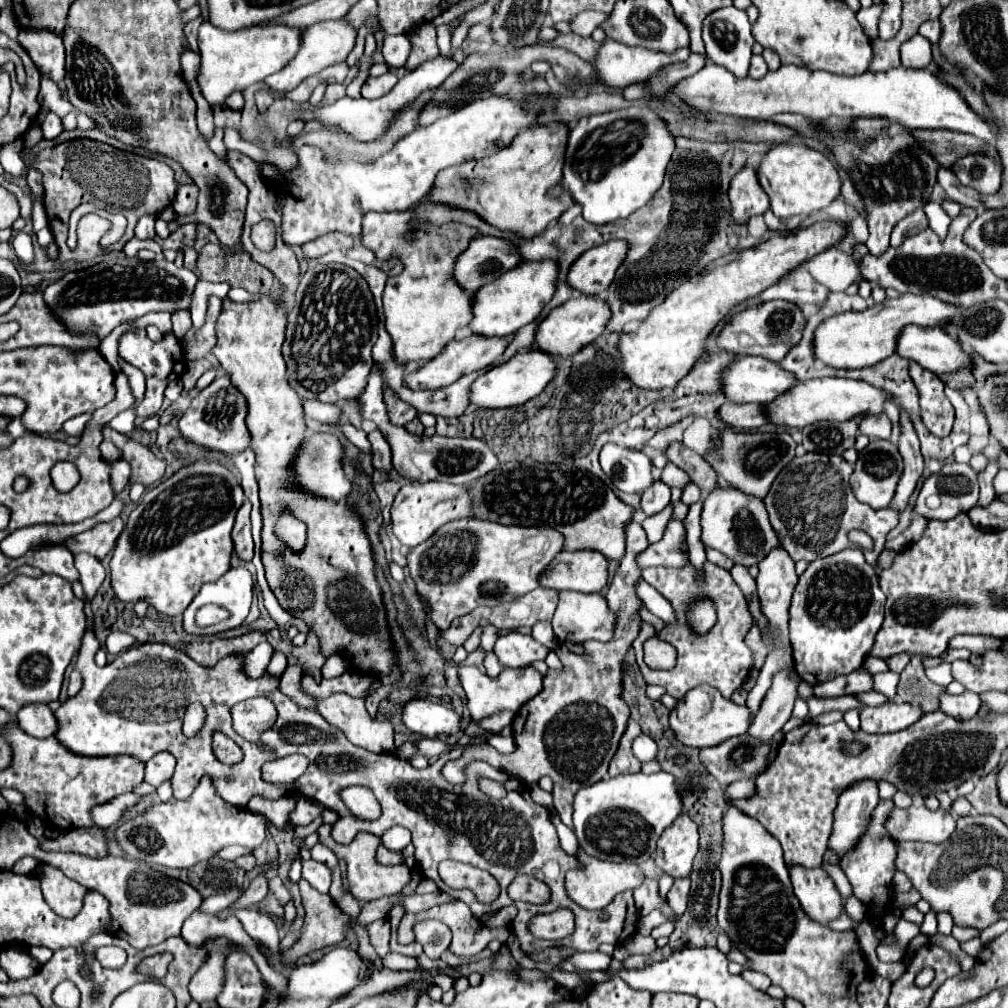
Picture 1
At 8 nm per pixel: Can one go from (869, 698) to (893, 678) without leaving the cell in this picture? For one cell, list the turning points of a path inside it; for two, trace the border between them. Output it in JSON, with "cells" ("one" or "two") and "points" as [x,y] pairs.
{"cells":"two","points":[[873,690],[883,693],[892,701]]}

